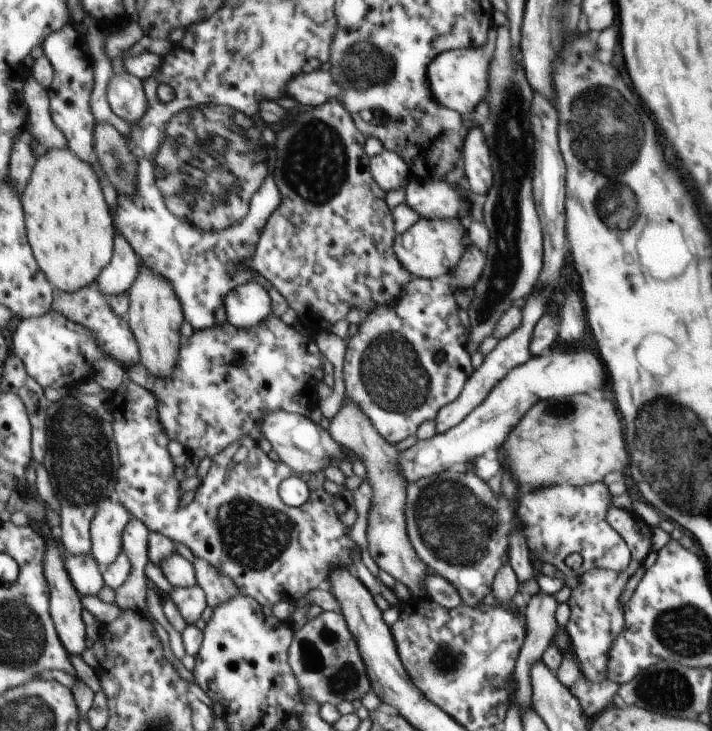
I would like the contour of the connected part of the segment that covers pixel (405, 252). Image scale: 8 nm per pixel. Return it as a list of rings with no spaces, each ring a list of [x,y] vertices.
[[[421,217],[414,225],[398,234],[394,240],[394,251],[399,264],[413,277],[434,279],[453,270],[465,250],[469,247],[468,232],[465,223],[458,219],[424,219]]]

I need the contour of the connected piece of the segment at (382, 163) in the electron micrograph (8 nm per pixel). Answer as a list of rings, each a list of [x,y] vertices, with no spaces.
[[[382,149],[379,154],[371,157],[370,171],[378,187],[385,192],[393,191],[399,186],[405,188],[405,184],[409,182],[410,178],[406,161],[398,153],[387,149]]]

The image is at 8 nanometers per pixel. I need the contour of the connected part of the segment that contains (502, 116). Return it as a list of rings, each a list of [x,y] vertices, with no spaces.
[[[502,7],[495,32],[496,43],[489,66],[489,94],[485,98],[489,114],[485,124],[480,126],[493,172],[493,184],[481,198],[482,221],[489,230],[489,242],[485,254],[485,270],[472,286],[471,302],[466,308],[470,336],[467,346],[472,354],[477,351],[484,338],[493,335],[497,319],[501,318],[505,311],[512,309],[511,302],[526,298],[535,288],[543,254],[542,232],[535,203],[531,200],[534,146],[527,114],[534,92],[525,72],[518,68],[519,61],[514,60],[513,44],[509,38],[510,29],[502,20]]]

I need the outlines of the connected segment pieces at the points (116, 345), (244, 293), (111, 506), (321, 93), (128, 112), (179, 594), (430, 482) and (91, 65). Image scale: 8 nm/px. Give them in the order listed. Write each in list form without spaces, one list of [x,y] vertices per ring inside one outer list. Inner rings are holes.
[[[91,283],[82,290],[72,293],[59,287],[55,289],[53,310],[63,313],[69,320],[85,325],[92,333],[97,334],[106,355],[117,359],[127,369],[140,364],[139,343],[129,326],[128,320],[121,318],[109,304],[108,298],[100,291],[99,283]]]
[[[249,281],[231,289],[225,296],[226,322],[248,329],[270,316],[270,295],[259,283]]]
[[[116,498],[99,503],[91,525],[92,555],[99,564],[109,566],[124,552],[124,532],[133,518]]]
[[[327,70],[308,72],[305,75],[295,76],[295,79],[287,84],[285,96],[298,104],[316,107],[330,97],[333,91],[330,84],[331,75]]]
[[[129,72],[117,74],[110,80],[108,99],[113,112],[131,125],[138,123],[149,107],[141,79]]]
[[[197,583],[190,587],[172,587],[167,596],[188,625],[193,625],[206,607],[205,595]]]
[[[472,465],[462,469],[452,469],[434,475],[418,478],[405,485],[404,523],[406,533],[415,554],[425,563],[428,572],[443,577],[457,591],[461,603],[468,607],[481,605],[481,600],[490,592],[494,576],[503,563],[508,562],[509,536],[515,529],[523,531],[529,558],[535,557],[543,563],[551,564],[565,576],[578,577],[591,569],[611,569],[625,571],[630,564],[630,549],[626,542],[612,529],[607,521],[609,492],[603,483],[588,485],[553,485],[537,490],[524,490],[517,501],[495,498],[487,484],[475,478]],[[569,554],[579,554],[581,565],[573,570],[563,560]]]
[[[74,22],[53,32],[41,45],[54,68],[54,79],[47,93],[51,96],[51,114],[57,124],[56,132],[68,138],[68,147],[87,163],[95,159],[94,117],[91,99],[96,85],[96,60],[86,36]]]

